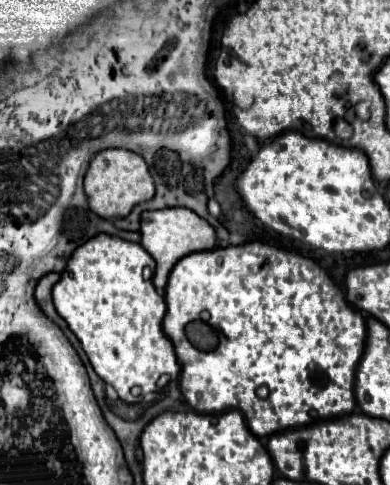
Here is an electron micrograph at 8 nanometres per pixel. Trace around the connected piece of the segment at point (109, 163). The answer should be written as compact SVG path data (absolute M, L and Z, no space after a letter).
M106 149L94 155L84 177L84 191L90 209L106 219L126 217L138 203L150 201L154 197L154 181L148 173L146 161L126 149Z

